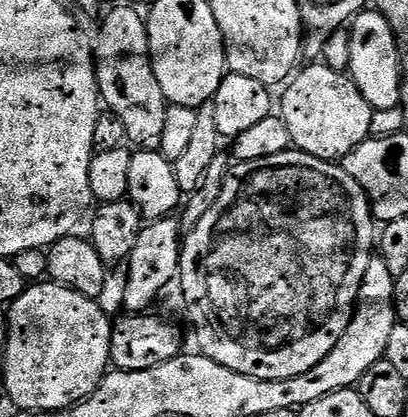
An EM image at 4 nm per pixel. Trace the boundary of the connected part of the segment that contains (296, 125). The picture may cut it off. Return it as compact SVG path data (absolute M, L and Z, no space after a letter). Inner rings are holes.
M312 63L309 69L301 68L287 82L284 98L279 98L278 113L290 131L295 148L306 155L314 155L323 161L343 162L350 151L373 136L374 110L352 81L347 72L332 70L323 63ZM304 69L304 70L303 70Z

